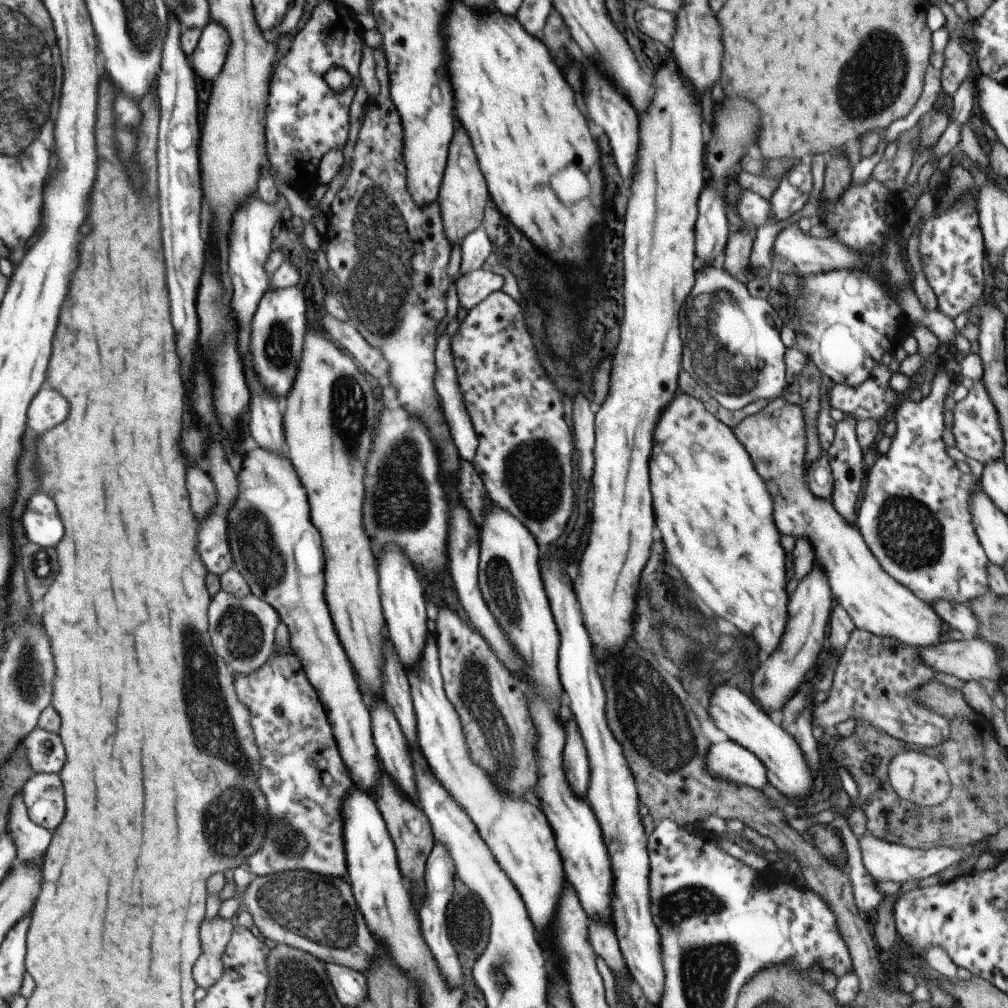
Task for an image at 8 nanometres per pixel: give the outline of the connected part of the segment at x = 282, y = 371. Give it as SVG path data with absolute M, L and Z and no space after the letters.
M299 286L268 290L260 300L256 316L252 320L252 358L254 368L264 382L264 388L272 390L276 396L286 396L290 392L307 333L306 300Z

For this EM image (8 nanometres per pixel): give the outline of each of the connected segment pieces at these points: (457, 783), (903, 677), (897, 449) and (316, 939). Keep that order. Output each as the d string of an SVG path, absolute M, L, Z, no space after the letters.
M430 634L421 660L406 669L414 710L418 720L420 751L426 756L438 782L452 794L462 810L472 818L480 836L520 892L528 914L538 932L548 932L556 902L564 884L564 868L554 842L554 834L546 816L536 806L518 795L503 791L486 769L472 762L463 726L443 687L439 667L439 648L435 635Z
M854 629L851 632L848 644L843 650L843 655L839 658L838 668L834 671L834 684L830 690L830 696L824 704L818 704L812 712L812 726L820 726L832 734L833 728L840 722L854 718L856 721L868 721L878 730L888 733L904 742L922 746L922 748L934 748L942 744L950 736L950 725L944 716L939 715L932 707L925 706L925 699L915 700L915 690L924 689L926 686L935 683L934 671L926 667L919 660L919 652L915 647L902 644L890 637L879 637L871 632Z
M938 371L933 374L931 380L932 389L928 396L919 402L906 399L896 406L894 410L894 419L896 421L897 430L891 440L889 449L876 460L874 466L872 466L871 470L866 474L868 476L868 486L864 502L862 502L860 510L857 512L857 525L859 526L868 548L880 563L880 566L892 576L892 578L895 578L898 582L907 586L921 601L932 604L934 601L944 600L969 606L969 602L973 598L982 596L988 590L987 566L989 560L976 534L970 510L971 494L975 491L975 488L980 485L980 482L973 474L964 474L956 466L956 461L948 456L946 445L942 439L942 431L945 428L943 420L945 411L944 399L946 395L951 393L954 385L954 380L951 379L946 371Z
M296 869L271 875L256 875L241 894L244 910L253 916L254 930L263 938L313 954L327 963L366 974L376 950L350 886L338 877Z

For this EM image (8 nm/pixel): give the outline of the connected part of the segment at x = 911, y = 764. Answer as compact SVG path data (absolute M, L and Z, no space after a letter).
M906 751L896 754L888 766L888 779L894 792L901 799L906 799L921 807L933 807L942 804L951 792L951 781L944 763L928 754Z

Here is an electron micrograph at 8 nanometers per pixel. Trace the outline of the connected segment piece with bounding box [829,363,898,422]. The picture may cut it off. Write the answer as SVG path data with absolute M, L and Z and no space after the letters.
M879 363L872 374L857 387L834 383L829 390L831 408L852 415L857 422L868 419L884 422L888 408L898 394L888 385L891 375L888 367Z

